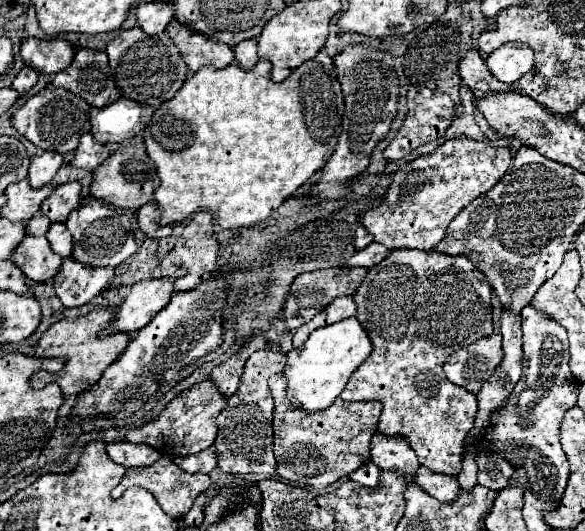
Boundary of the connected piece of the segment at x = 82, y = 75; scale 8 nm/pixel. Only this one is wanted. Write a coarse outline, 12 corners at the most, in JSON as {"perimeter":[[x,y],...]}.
{"perimeter":[[77,49],[51,85],[93,107],[121,97],[107,53]]}

